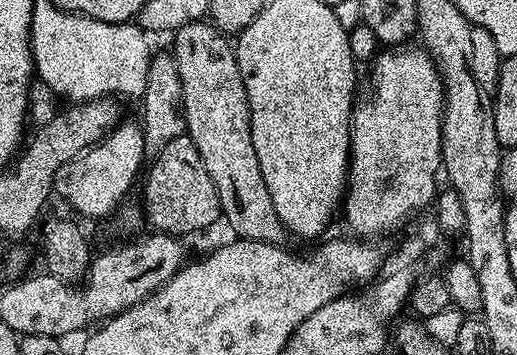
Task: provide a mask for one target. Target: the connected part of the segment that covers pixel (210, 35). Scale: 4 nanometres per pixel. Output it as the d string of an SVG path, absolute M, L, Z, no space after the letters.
M208 20L190 22L178 28L171 38L170 53L178 64L178 80L182 80L186 133L194 148L198 148L198 156L202 156L202 164L206 164L206 173L210 175L210 180L214 180L223 221L228 221L236 238L284 246L290 235L282 220L278 220L278 212L274 212L274 200L270 200L266 180L262 180L262 168L258 168L258 156L254 156L250 104L246 100L246 84L242 84L242 72L238 72L235 45L230 41L229 35Z

